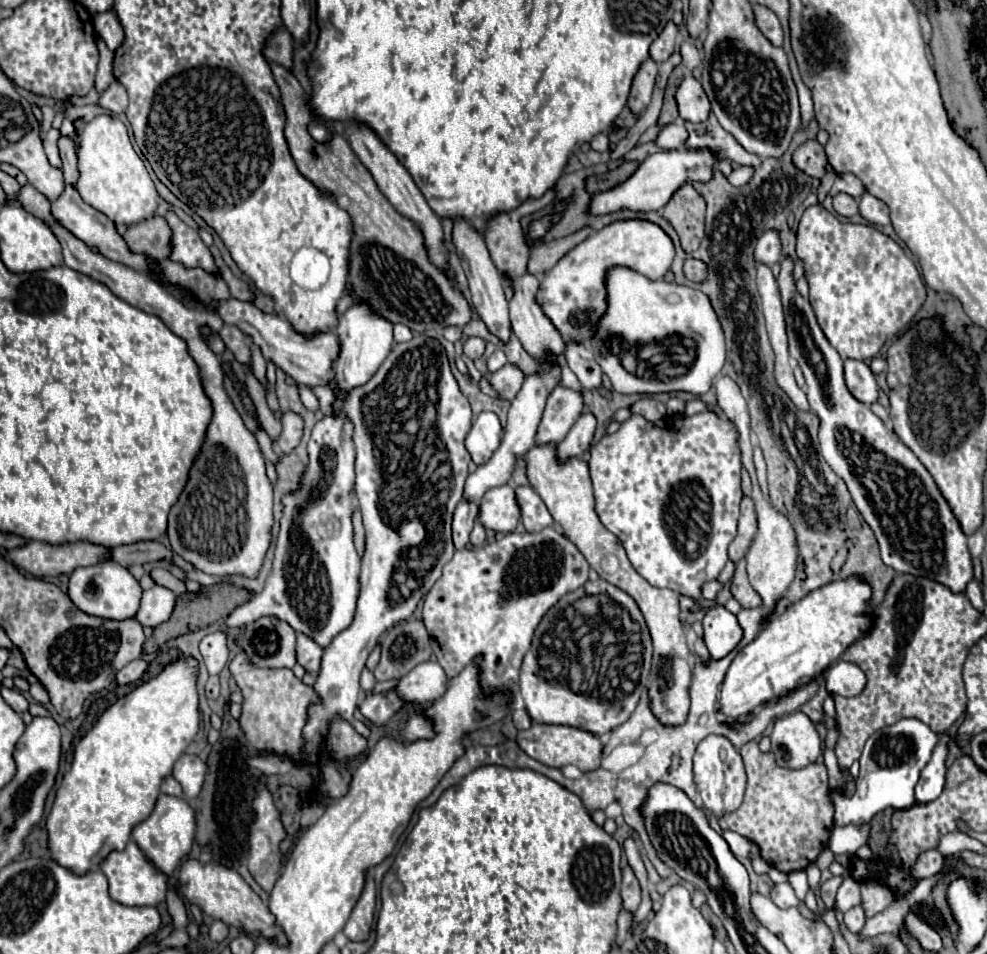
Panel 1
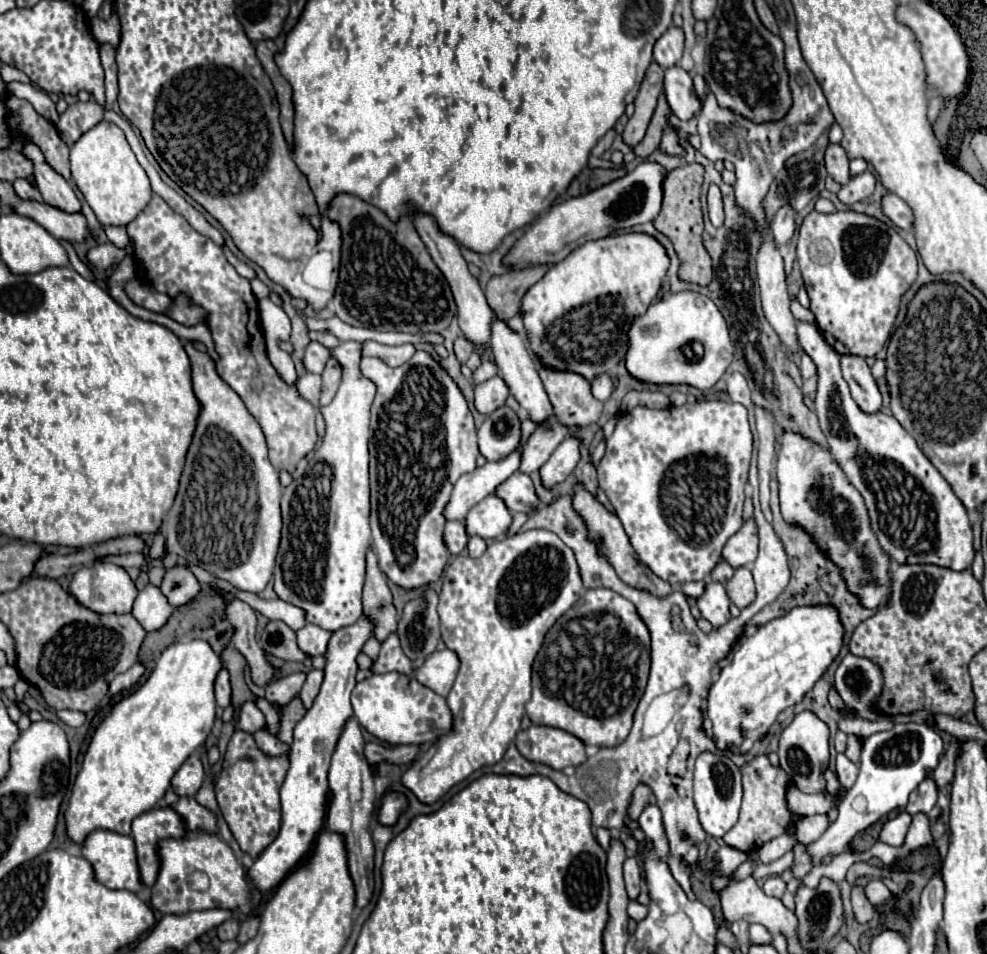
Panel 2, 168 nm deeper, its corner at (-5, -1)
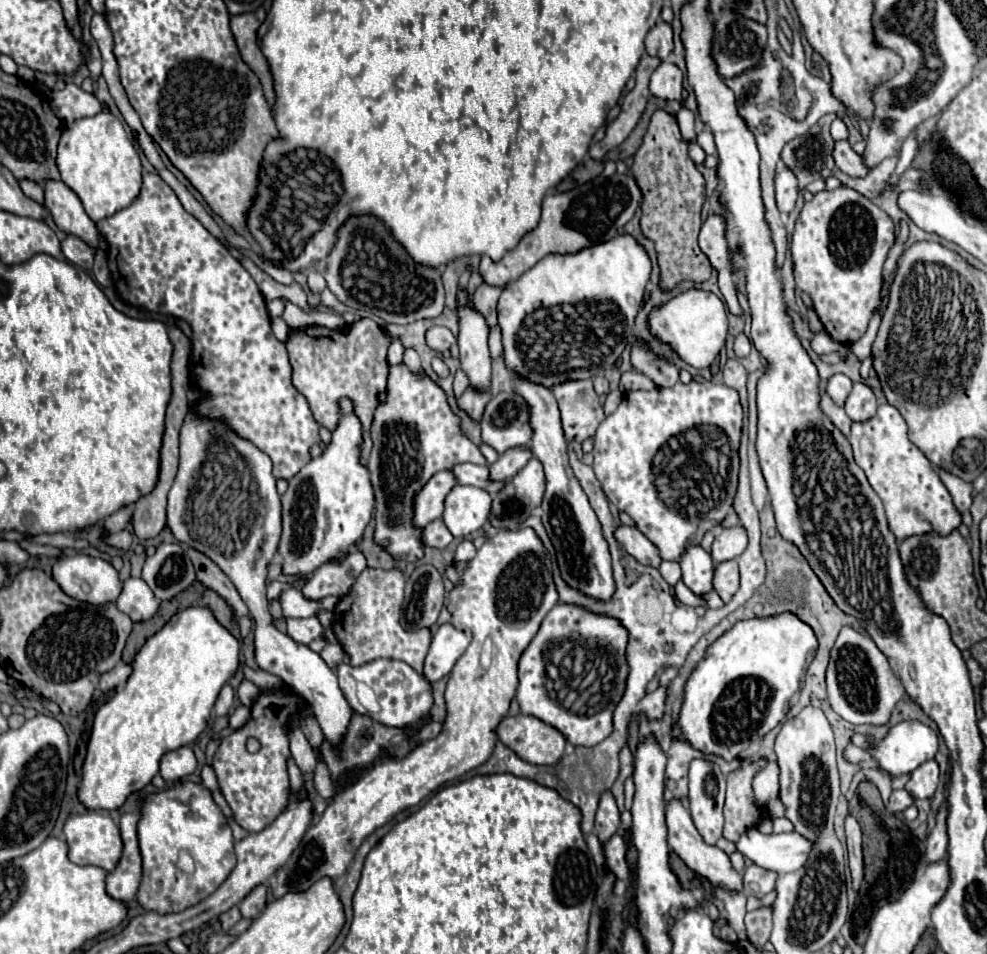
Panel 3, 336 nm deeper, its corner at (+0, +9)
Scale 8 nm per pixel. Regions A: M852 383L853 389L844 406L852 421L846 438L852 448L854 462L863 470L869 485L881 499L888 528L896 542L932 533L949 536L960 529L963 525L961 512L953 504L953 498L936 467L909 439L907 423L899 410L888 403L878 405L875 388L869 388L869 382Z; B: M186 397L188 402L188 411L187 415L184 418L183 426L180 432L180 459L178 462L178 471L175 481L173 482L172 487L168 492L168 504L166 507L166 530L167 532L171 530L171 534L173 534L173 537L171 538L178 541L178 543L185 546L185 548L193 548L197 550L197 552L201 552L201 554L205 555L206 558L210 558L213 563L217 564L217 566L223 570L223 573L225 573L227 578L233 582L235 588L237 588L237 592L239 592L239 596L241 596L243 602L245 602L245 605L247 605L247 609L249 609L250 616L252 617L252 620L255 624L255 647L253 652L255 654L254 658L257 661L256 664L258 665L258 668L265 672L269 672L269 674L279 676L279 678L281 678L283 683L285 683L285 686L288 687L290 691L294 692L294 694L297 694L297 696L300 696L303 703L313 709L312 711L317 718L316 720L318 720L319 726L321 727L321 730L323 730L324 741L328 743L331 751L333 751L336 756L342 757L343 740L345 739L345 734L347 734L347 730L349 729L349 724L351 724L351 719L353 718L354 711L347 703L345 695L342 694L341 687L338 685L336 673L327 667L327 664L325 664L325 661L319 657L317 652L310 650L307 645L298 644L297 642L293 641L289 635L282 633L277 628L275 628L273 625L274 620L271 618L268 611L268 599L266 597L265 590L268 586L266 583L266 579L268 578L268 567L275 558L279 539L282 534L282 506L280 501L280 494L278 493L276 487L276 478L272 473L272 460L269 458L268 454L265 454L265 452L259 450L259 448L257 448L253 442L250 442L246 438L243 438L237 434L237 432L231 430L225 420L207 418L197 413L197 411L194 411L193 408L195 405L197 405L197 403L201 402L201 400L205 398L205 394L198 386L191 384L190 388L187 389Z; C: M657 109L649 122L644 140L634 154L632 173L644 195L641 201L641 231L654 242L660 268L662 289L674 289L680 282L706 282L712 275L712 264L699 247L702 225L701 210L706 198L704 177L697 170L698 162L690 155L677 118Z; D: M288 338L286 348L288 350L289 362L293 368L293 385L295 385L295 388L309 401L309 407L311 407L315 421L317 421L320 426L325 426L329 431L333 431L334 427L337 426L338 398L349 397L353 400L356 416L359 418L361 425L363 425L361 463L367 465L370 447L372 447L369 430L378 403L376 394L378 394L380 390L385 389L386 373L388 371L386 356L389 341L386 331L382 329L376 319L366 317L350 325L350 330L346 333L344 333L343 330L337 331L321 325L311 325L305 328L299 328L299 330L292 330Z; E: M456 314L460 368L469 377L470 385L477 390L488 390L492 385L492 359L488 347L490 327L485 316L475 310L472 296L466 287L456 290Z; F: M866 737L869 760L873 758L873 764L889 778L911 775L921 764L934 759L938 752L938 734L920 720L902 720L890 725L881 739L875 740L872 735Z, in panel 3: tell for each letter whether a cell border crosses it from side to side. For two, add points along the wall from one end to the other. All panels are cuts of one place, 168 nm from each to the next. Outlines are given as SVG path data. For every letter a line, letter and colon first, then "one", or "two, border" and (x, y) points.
A: two, border (878, 405), (870, 417), (862, 421), (852, 421)
B: one
C: one
D: one
E: one
F: one

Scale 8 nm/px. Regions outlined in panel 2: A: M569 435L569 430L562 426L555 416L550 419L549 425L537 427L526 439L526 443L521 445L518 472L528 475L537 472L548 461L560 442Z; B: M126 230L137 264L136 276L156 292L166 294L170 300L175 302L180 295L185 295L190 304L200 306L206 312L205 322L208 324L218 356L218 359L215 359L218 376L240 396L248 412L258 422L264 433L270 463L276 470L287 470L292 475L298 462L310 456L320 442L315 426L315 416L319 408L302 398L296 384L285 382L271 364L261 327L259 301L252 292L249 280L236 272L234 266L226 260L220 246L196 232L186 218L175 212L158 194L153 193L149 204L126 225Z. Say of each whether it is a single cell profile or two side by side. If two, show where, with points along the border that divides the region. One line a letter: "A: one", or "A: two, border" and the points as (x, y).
A: one
B: one

